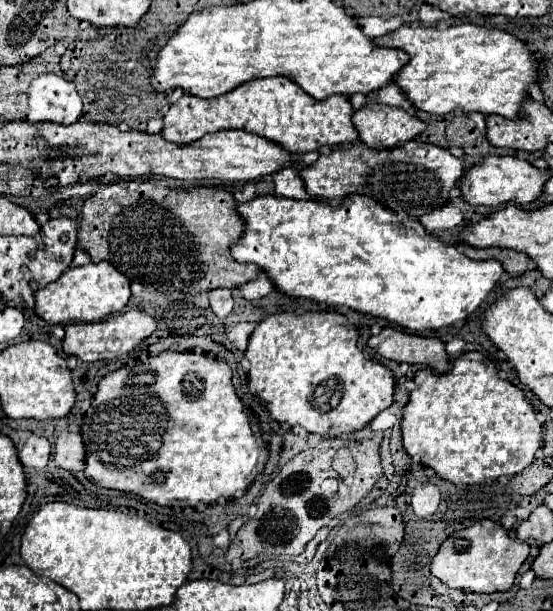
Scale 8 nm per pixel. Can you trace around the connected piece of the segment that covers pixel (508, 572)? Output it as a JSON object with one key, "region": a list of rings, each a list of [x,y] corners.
{"region":[[[478,520],[474,526],[454,532],[444,540],[438,554],[432,560],[432,574],[440,578],[446,586],[460,588],[466,592],[510,590],[528,554],[530,546],[526,542],[510,538],[500,524],[492,520]]]}

